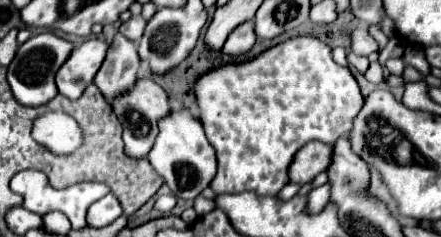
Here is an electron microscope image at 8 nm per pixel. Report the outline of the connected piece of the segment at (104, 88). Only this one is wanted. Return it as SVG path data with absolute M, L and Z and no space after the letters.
M115 34L107 58L95 76L95 84L109 104L113 104L117 96L123 96L133 88L133 84L137 82L137 68L137 44L127 42L123 34Z

